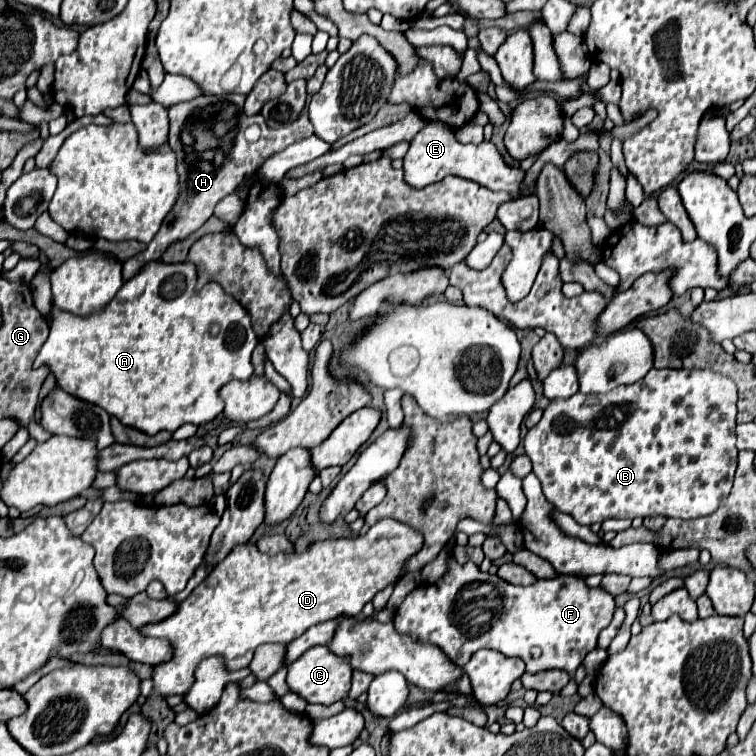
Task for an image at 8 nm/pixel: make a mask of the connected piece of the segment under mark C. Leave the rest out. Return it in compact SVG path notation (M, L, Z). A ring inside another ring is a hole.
M316 645L314 649L308 649L306 653L302 653L302 657L298 661L292 661L288 665L286 681L290 685L290 691L304 697L308 703L330 705L334 701L348 697L352 671L354 669L350 669L350 657L334 657L334 653L330 653L328 645Z

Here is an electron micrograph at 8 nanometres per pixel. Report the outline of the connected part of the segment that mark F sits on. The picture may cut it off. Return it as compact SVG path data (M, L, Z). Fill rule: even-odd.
M448 551L448 571L436 583L420 583L396 609L394 627L416 641L438 645L456 665L464 667L478 649L496 649L506 657L522 657L526 671L564 669L570 675L586 653L596 647L598 635L610 625L616 601L602 587L588 587L574 575L538 579L522 587L484 573L476 563L460 565Z

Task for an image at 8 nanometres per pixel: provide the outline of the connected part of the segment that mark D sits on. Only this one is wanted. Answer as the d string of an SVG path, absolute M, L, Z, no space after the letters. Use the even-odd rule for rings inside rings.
M384 519L370 527L366 535L352 535L340 539L318 541L302 553L292 555L264 555L256 545L244 543L232 549L232 553L220 561L210 575L188 595L186 601L178 603L176 613L158 621L156 625L144 625L138 631L146 637L162 637L172 645L172 659L166 663L152 665L152 685L164 699L170 695L184 695L194 685L196 667L212 655L224 657L224 665L230 671L238 671L250 665L256 647L264 643L290 643L300 637L312 625L338 617L338 615L360 615L364 603L372 601L376 591L384 589L388 583L398 581L402 575L404 561L422 547L422 535L412 527L398 523L394 519Z

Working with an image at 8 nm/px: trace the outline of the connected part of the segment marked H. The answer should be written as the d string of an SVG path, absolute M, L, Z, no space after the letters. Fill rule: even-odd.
M240 93L202 95L192 101L172 105L168 109L170 113L170 139L168 141L178 159L180 195L178 195L174 209L166 215L162 229L154 235L154 239L146 245L146 249L134 255L132 259L124 261L124 281L134 277L144 263L158 261L170 243L184 239L192 231L202 227L202 223L208 217L212 217L214 205L222 197L230 195L246 175L258 173L258 169L264 165L268 157L284 151L288 145L300 139L306 139L314 133L306 111L292 123L292 129L272 131L266 127L266 121L262 115L248 117L246 113L242 113L244 99L246 97L242 97ZM252 125L260 127L258 137L248 135L248 129ZM198 141L214 141L214 147L200 147Z

